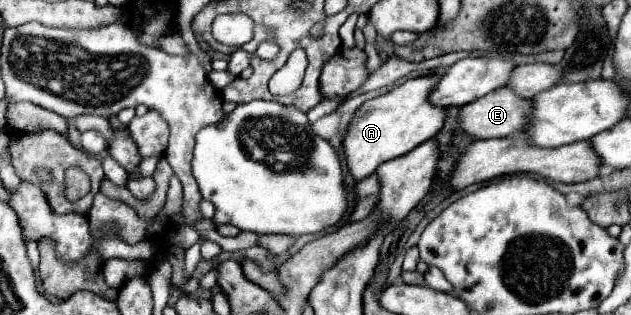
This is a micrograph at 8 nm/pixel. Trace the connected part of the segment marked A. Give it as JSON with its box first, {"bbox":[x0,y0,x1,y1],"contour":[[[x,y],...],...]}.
{"bbox":[343,74,445,180],"contour":[[[439,74],[421,76],[407,80],[405,84],[393,88],[391,92],[367,100],[353,116],[349,130],[343,138],[343,150],[347,158],[349,172],[355,180],[363,180],[375,172],[375,168],[387,160],[411,152],[419,144],[431,140],[443,126],[445,108],[435,108],[429,102],[429,92],[439,82]]]}

